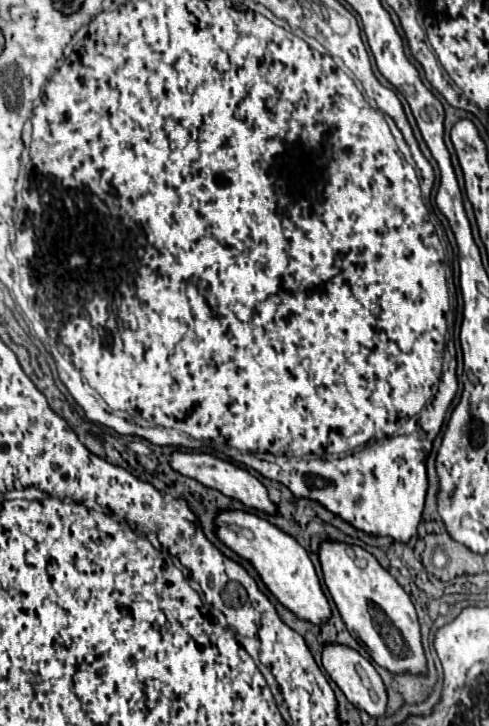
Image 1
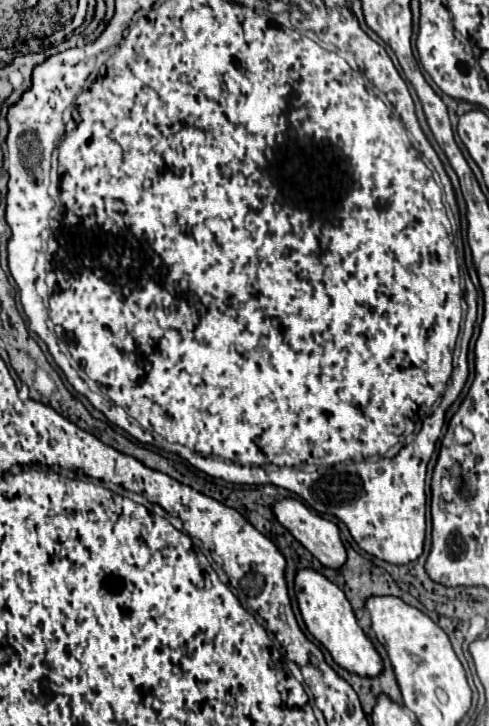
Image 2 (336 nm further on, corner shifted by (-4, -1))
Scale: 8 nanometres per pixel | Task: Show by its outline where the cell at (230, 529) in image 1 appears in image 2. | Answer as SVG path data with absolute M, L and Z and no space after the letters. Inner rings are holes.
M300 570L296 576L296 586L300 592L296 592L298 598L298 606L302 612L302 618L308 626L308 632L330 652L330 656L334 658L334 662L358 676L368 676L368 678L376 678L384 672L384 662L378 654L378 650L374 648L374 644L370 642L370 638L362 632L362 628L358 626L358 620L354 616L354 610L346 598L346 594L332 584L326 576L314 572L314 570Z

